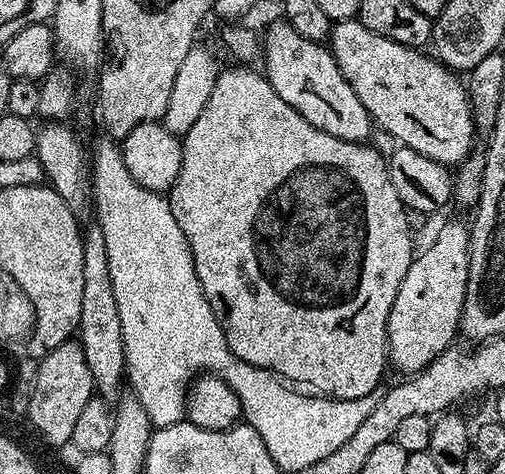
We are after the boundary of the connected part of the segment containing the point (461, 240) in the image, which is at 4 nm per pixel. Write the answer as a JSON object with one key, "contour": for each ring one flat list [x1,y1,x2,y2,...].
{"contour":[[445,223,437,231,437,240,414,258,407,269,407,277,403,277,403,285,399,285,399,293,395,293,395,301,391,305,391,313,387,321,387,359,397,371,412,373,422,371,435,357,442,355,448,347,454,346,461,326,463,301,467,297,467,281,469,280,469,235,470,228,461,223]]}

